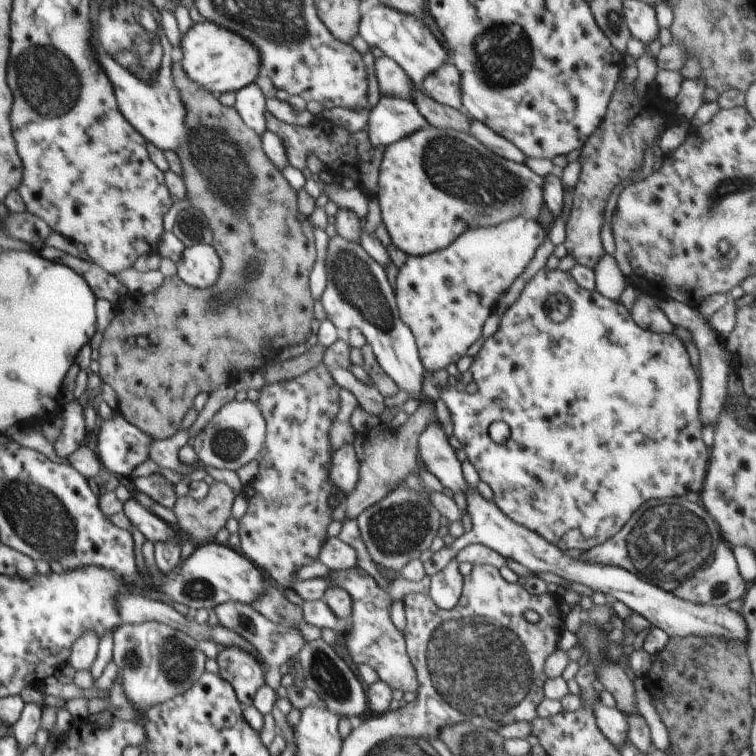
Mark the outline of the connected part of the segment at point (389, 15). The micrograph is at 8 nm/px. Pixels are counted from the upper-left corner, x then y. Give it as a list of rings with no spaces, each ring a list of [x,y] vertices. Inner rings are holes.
[[[384,5],[375,6],[365,16],[361,16],[359,35],[370,46],[377,46],[384,55],[394,59],[418,86],[429,74],[436,73],[442,65],[450,62],[448,52],[440,45],[428,26],[424,25],[421,18]]]

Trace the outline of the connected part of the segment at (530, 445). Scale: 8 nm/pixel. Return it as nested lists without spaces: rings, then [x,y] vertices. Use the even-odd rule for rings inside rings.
[[[560,269],[539,270],[532,279],[525,284],[520,297],[502,316],[499,330],[488,337],[471,364],[473,380],[478,386],[476,394],[462,393],[453,387],[447,387],[441,398],[448,406],[454,423],[454,435],[462,443],[468,455],[468,460],[474,465],[479,477],[493,490],[493,501],[508,518],[526,526],[530,530],[543,536],[550,544],[564,550],[590,550],[596,545],[604,544],[612,538],[634,516],[642,504],[654,499],[680,498],[688,492],[699,493],[703,489],[703,482],[709,465],[709,449],[703,443],[703,424],[699,415],[699,400],[701,384],[690,363],[690,357],[682,342],[674,333],[655,333],[643,329],[634,322],[631,312],[622,305],[621,301],[606,298],[600,292],[582,288],[570,274]],[[556,291],[565,294],[571,304],[571,313],[561,323],[554,322],[546,316],[544,304],[548,295]],[[503,420],[508,424],[511,433],[504,443],[492,441],[488,434],[488,426],[492,422]]]

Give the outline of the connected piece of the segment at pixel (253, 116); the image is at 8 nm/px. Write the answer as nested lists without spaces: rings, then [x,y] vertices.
[[[252,83],[236,92],[234,108],[239,112],[242,120],[261,137],[267,131],[266,98],[263,90]]]

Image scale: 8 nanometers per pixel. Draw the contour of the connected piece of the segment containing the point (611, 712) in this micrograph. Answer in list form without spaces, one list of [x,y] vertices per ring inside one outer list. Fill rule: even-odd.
[[[596,702],[592,706],[592,710],[594,710],[594,718],[598,728],[612,745],[617,748],[629,742],[626,715],[617,707],[609,708],[602,702]]]

